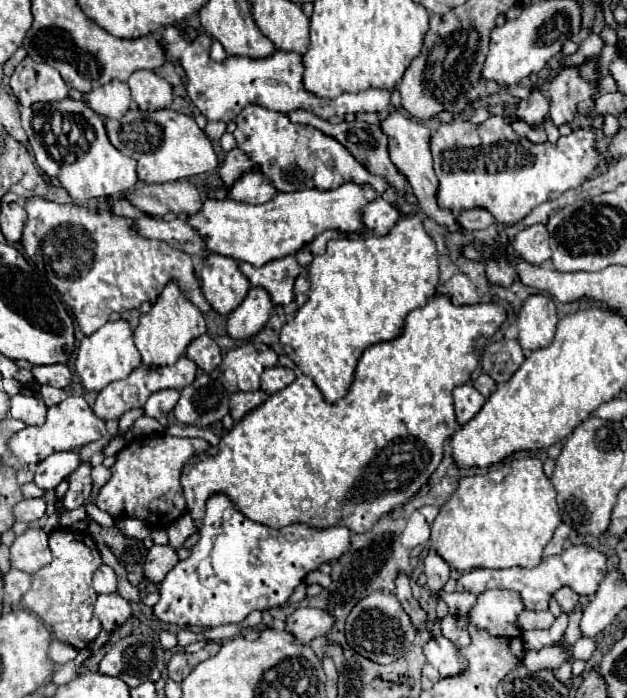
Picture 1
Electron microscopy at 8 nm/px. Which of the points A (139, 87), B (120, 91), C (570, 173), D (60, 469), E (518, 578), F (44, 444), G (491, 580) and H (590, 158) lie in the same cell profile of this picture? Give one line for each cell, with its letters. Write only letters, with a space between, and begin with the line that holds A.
A
B
C H
D
E G
F

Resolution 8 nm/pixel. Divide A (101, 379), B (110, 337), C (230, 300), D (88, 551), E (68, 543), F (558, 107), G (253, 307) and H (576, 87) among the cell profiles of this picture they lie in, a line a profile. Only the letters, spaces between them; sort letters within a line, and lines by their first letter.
A B
C
D E
F H
G

